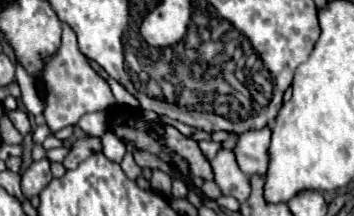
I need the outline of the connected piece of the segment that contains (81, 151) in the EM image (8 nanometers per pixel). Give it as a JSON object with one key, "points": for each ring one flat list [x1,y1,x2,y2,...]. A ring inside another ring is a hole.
{"points":[[88,137,88,139,78,139,74,143,74,147,70,149,70,155,64,159,64,167,66,169,76,169,78,163,82,163,86,157,90,157,92,153,98,153,102,149,100,139,96,137]]}

